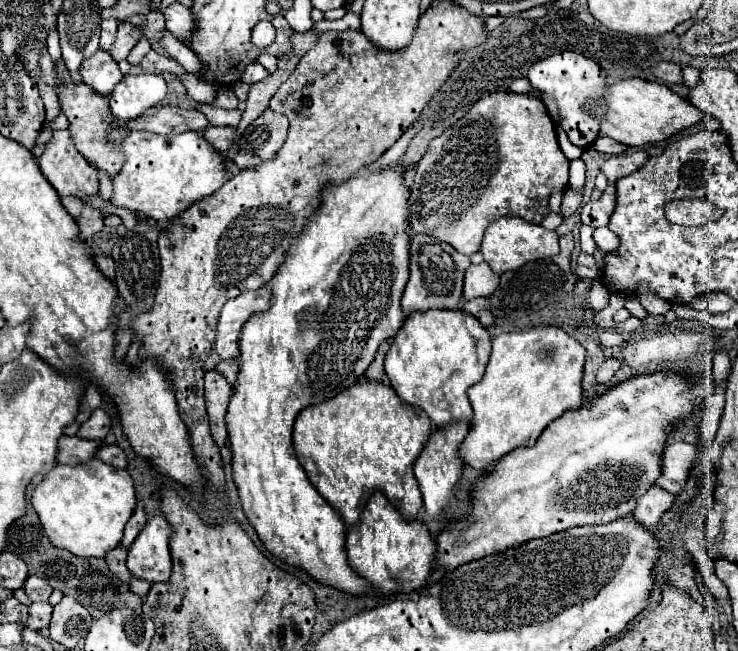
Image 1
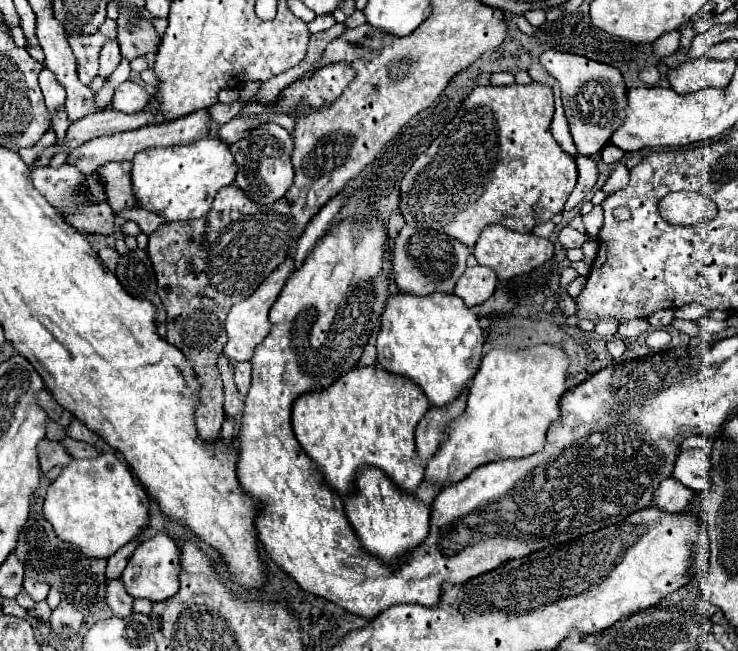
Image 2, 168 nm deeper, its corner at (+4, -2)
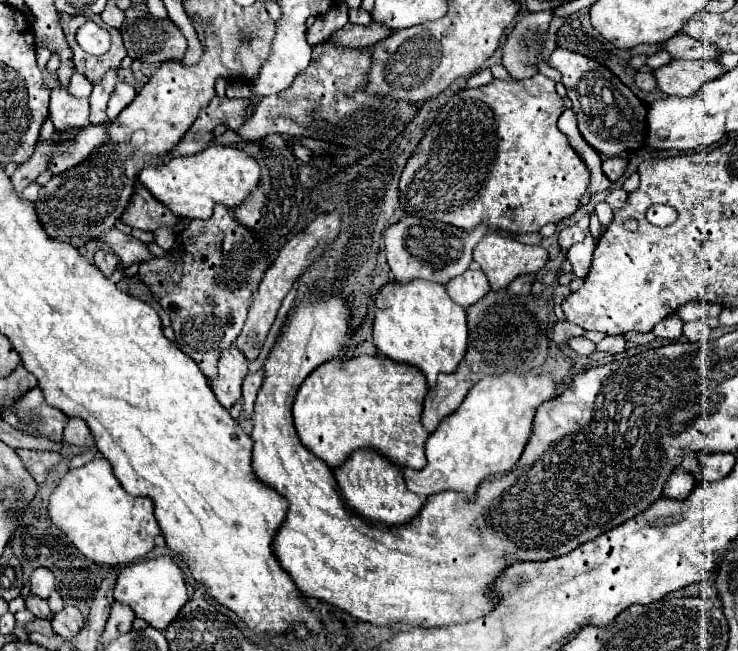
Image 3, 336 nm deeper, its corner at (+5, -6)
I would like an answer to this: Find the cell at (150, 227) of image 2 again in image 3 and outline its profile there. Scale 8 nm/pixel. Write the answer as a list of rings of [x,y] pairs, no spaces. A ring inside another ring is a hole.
[[[157,229],[155,231],[155,239],[157,239],[157,245],[161,247],[161,249],[165,249],[165,251],[169,251],[171,249],[171,245],[173,245],[173,241],[175,241],[175,235],[169,231],[169,229]]]

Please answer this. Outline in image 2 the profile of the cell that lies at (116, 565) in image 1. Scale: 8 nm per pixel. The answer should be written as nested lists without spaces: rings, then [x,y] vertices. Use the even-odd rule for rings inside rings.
[[[120,577],[106,581],[106,601],[108,601],[110,609],[114,611],[114,615],[118,615],[118,617],[128,617],[132,613],[134,599],[124,589],[126,587],[124,587]]]

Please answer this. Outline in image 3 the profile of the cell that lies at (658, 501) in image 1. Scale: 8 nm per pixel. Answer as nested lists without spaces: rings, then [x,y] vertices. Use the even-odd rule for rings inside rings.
[[[675,469],[663,487],[663,497],[685,499],[693,489],[695,489],[695,477],[683,469]]]

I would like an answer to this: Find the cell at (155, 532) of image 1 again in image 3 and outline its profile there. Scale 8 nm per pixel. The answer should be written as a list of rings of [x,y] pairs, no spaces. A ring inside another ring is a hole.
[[[171,557],[139,561],[139,563],[133,563],[125,569],[121,569],[113,595],[115,595],[115,601],[129,605],[133,609],[135,617],[143,619],[145,623],[149,623],[151,627],[155,627],[159,631],[169,627],[169,623],[173,623],[173,619],[177,619],[181,607],[189,601],[183,573]]]

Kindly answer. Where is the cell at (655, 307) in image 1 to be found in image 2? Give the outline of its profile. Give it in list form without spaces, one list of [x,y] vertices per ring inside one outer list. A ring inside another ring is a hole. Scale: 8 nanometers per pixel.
[[[666,309],[666,311],[656,311],[654,315],[650,315],[648,323],[654,325],[654,327],[668,327],[672,319],[674,319],[674,311]]]

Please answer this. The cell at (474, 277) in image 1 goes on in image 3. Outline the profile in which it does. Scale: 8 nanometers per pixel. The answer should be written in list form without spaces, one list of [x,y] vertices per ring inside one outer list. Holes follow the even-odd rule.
[[[467,269],[463,275],[451,279],[447,285],[445,285],[449,297],[459,303],[461,307],[469,307],[473,303],[477,303],[481,297],[485,297],[491,287],[487,283],[487,277],[483,271],[471,271]]]

